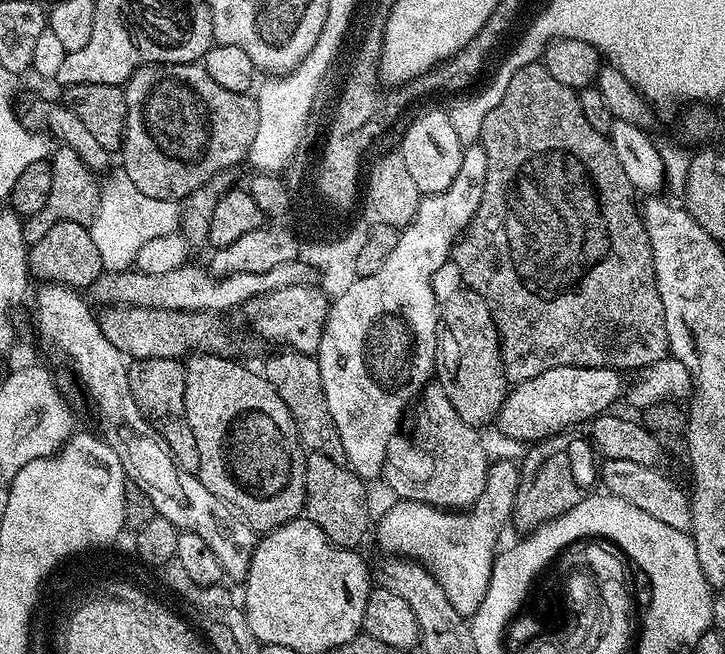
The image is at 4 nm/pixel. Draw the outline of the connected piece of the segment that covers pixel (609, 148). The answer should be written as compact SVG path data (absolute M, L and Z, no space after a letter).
M537 62L522 66L521 69L510 78L510 84L506 86L506 94L502 97L502 102L498 103L490 114L486 115L486 120L482 123L479 144L486 150L486 191L482 194L482 202L478 206L478 210L474 214L474 218L468 223L468 227L464 229L462 235L457 239L451 253L450 260L460 271L460 276L465 280L467 287L471 291L477 292L478 295L486 302L486 306L490 310L490 314L494 318L494 326L498 330L498 338L500 339L500 353L502 354L502 362L504 363L504 373L506 378L513 385L526 382L530 378L538 378L538 374L542 374L542 370L550 370L554 366L598 366L599 368L618 368L621 370L639 370L648 368L654 362L658 362L663 356L669 355L668 339L666 338L666 314L662 310L662 298L658 294L658 286L656 285L656 275L654 274L654 258L652 257L652 247L650 246L650 238L644 229L644 222L641 213L638 211L638 204L632 201L634 197L634 189L630 184L630 180L626 178L625 171L622 170L621 163L618 162L618 157L614 152L614 146L611 144L609 137L603 132L594 130L594 126L590 126L590 122L586 122L586 114L582 114L582 102L580 101L577 89L570 86L562 86L562 82L558 82L558 78L554 78L554 74L550 74L550 70L544 68L543 63Z

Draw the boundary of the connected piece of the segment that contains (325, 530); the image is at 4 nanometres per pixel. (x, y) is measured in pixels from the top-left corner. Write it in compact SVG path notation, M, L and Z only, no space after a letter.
M308 452L305 455L305 500L303 515L307 519L312 520L318 526L318 530L322 530L322 534L326 534L326 538L330 544L337 544L339 548L350 548L353 550L359 549L361 546L360 543L364 540L364 535L369 535L370 526L368 530L368 492L366 489L365 481L361 480L351 468L345 466L341 461L335 460L334 458L326 458L326 454L318 454L317 452Z

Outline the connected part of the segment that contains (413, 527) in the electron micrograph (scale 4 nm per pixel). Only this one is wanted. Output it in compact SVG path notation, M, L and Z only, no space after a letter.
M508 460L491 461L482 495L465 510L445 510L416 500L396 500L378 522L374 536L386 552L422 561L446 590L450 604L471 617L489 589L498 540L511 521L520 481L519 467Z

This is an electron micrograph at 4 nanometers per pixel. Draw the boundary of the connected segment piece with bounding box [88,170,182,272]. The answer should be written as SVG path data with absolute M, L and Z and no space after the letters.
M116 170L113 176L107 176L103 177L105 180L100 184L100 211L92 219L88 233L90 238L94 238L94 246L98 250L99 257L102 258L104 269L108 272L127 272L144 242L175 233L181 227L182 208L177 201L150 198L150 194L142 194L142 190L138 190L138 186L130 182L130 178L123 170Z

